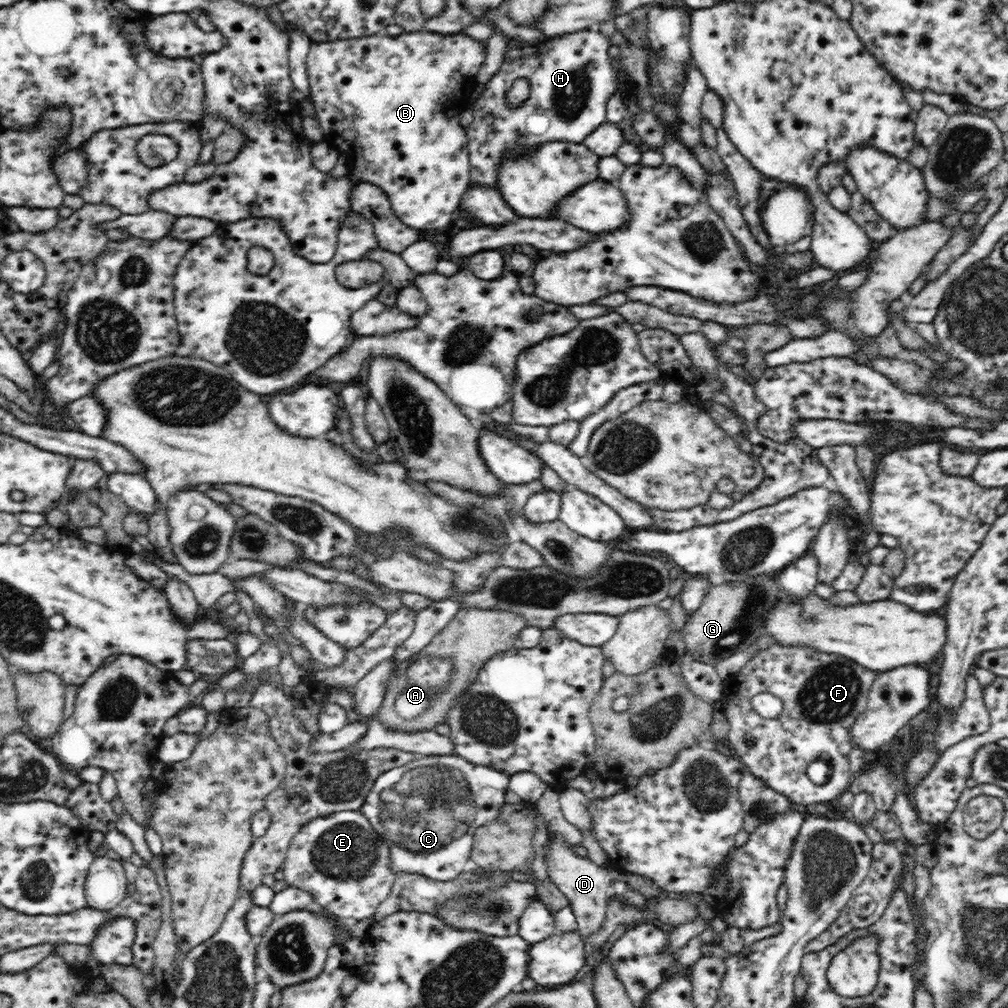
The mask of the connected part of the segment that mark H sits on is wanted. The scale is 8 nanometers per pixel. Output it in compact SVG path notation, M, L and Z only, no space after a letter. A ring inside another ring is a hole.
M598 28L567 33L558 37L547 38L536 45L535 52L528 56L520 56L505 60L498 73L490 80L485 92L477 100L472 100L473 121L466 127L469 138L468 156L471 162L469 186L490 187L498 189L497 170L502 156L522 149L538 148L542 143L572 142L582 144L585 138L596 130L597 126L607 122L607 102L616 92L620 92L618 81L618 65L613 56L613 45L610 38ZM526 78L530 84L530 97L523 106L512 109L506 105L506 91L514 80Z

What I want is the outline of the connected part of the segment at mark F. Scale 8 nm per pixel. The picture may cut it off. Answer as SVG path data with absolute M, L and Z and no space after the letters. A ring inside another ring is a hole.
M768 645L739 672L723 681L722 711L730 723L726 742L735 750L747 772L786 796L793 804L834 800L848 790L854 778L848 762L852 750L849 730L868 706L868 695L875 678L875 671L839 654L828 654L810 647ZM761 692L782 699L780 716L762 718L753 709L751 700ZM746 736L756 741L753 747L746 747ZM815 760L824 761L832 770L824 784L816 785L808 779L806 768Z

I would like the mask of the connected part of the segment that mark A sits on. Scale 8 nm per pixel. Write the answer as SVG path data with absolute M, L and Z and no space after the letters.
M462 607L450 623L422 649L415 658L410 661L404 660L402 664L396 664L388 684L384 700L378 708L376 718L390 729L390 731L402 731L402 733L415 733L420 731L432 731L445 722L449 708L477 678L477 674L484 663L500 652L511 650L516 637L528 625L523 615L517 615L503 610L482 610L479 607Z

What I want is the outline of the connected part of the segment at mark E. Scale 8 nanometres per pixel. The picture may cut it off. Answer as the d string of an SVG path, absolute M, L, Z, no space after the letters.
M345 810L314 818L310 823L304 824L291 839L281 867L284 871L283 878L288 887L308 892L322 909L333 916L346 920L370 918L390 896L396 878L396 874L390 870L390 848L377 846L378 840L379 835L373 831L371 823L361 811Z

